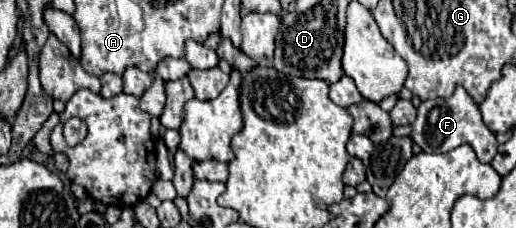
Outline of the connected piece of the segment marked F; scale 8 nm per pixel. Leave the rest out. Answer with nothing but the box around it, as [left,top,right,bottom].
[411,86,499,164]

